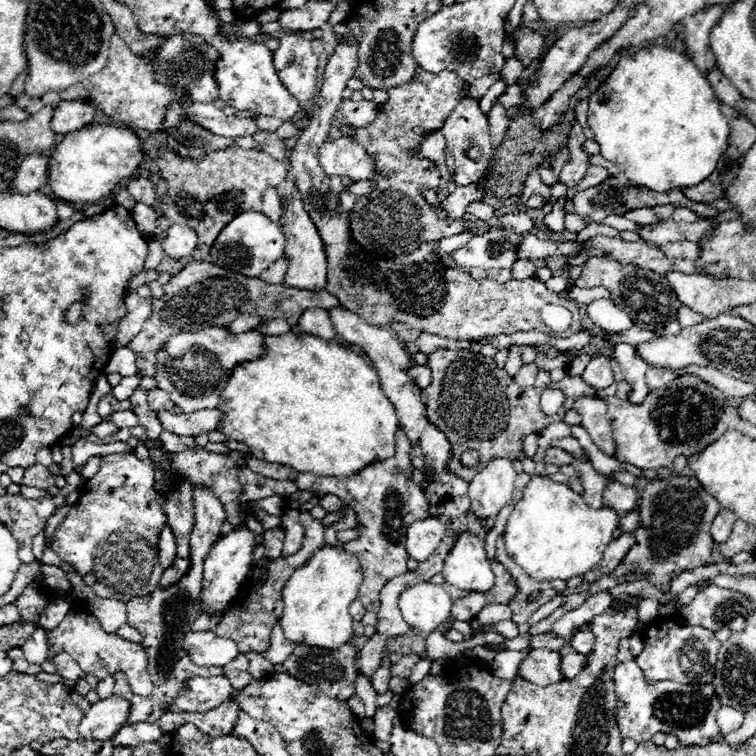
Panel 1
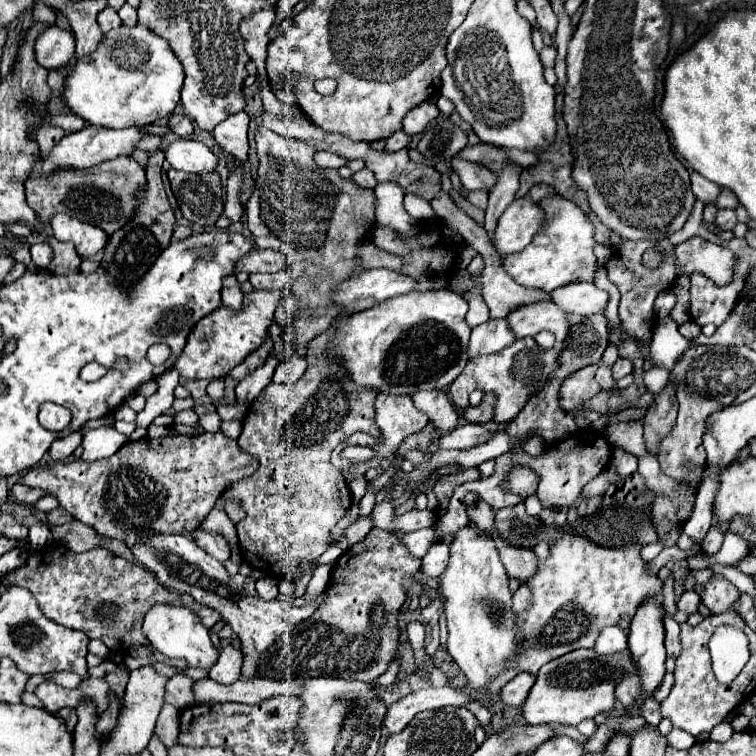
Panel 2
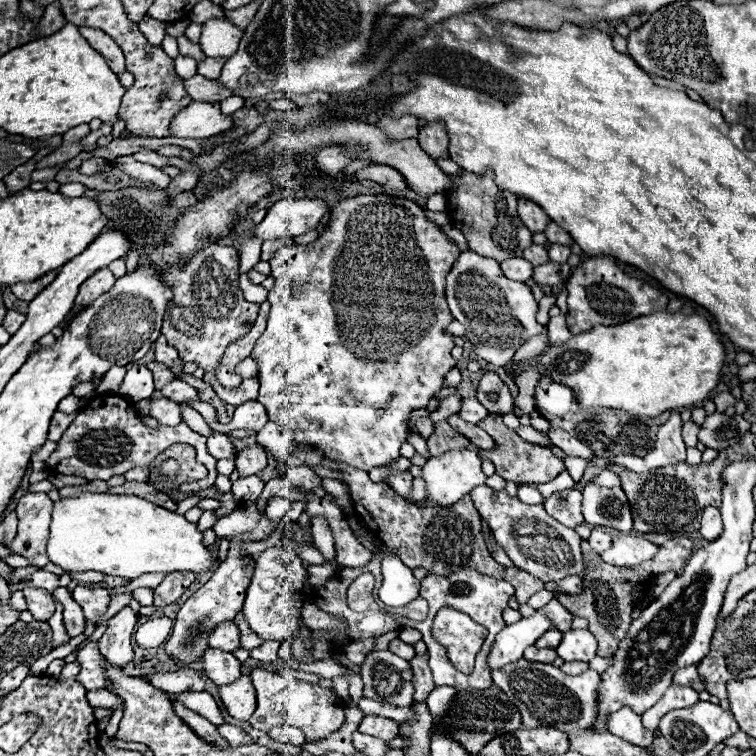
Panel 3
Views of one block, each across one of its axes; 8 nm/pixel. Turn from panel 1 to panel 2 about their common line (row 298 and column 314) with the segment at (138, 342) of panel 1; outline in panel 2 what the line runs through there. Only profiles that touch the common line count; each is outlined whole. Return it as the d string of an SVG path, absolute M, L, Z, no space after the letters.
M266 128L256 130L256 154L258 154L258 178L254 192L250 200L246 202L246 216L248 216L248 228L254 236L256 248L272 248L272 250L288 250L292 254L292 264L288 266L288 272L292 276L292 292L296 298L296 310L292 314L292 322L284 328L284 344L286 352L292 354L298 350L298 346L306 346L312 338L322 334L338 316L338 308L330 306L330 294L334 292L334 286L342 278L350 278L354 274L364 272L356 258L356 248L370 230L370 226L376 224L374 216L374 190L360 188L354 184L352 178L342 178L338 170L332 168L320 168L314 162L314 148L310 148L306 142L298 142L292 138L284 138L276 132L270 132Z

